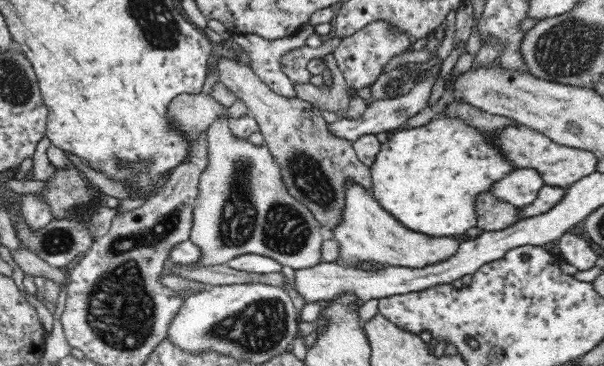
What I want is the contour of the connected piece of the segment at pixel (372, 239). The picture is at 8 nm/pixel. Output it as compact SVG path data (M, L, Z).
M346 179L344 186L342 219L331 231L333 239L338 241L338 257L334 262L350 268L360 268L364 261L400 267L426 267L444 261L458 251L460 242L452 236L434 237L404 227L376 201L373 191L361 183Z

